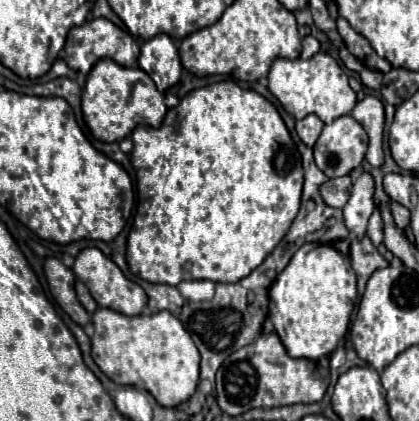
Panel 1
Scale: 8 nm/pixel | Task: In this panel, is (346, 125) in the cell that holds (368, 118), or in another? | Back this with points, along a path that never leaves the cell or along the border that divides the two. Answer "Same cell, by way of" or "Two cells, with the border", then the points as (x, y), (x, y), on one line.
Two cells, with the border (350, 115), (367, 131), (368, 150), (365, 159)

